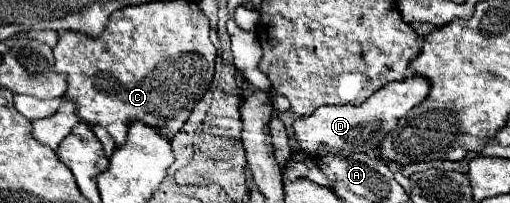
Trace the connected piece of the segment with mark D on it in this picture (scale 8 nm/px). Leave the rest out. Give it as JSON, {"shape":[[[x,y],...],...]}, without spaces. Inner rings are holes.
{"shape":[[[413,75],[403,81],[387,83],[379,91],[375,91],[363,105],[323,105],[313,115],[297,119],[293,123],[295,139],[299,141],[299,149],[309,153],[311,157],[317,157],[319,145],[327,145],[329,151],[343,149],[349,153],[375,153],[375,149],[381,145],[383,137],[391,131],[389,121],[399,121],[405,117],[415,105],[419,105],[427,91],[431,89],[431,83],[423,75]]]}

